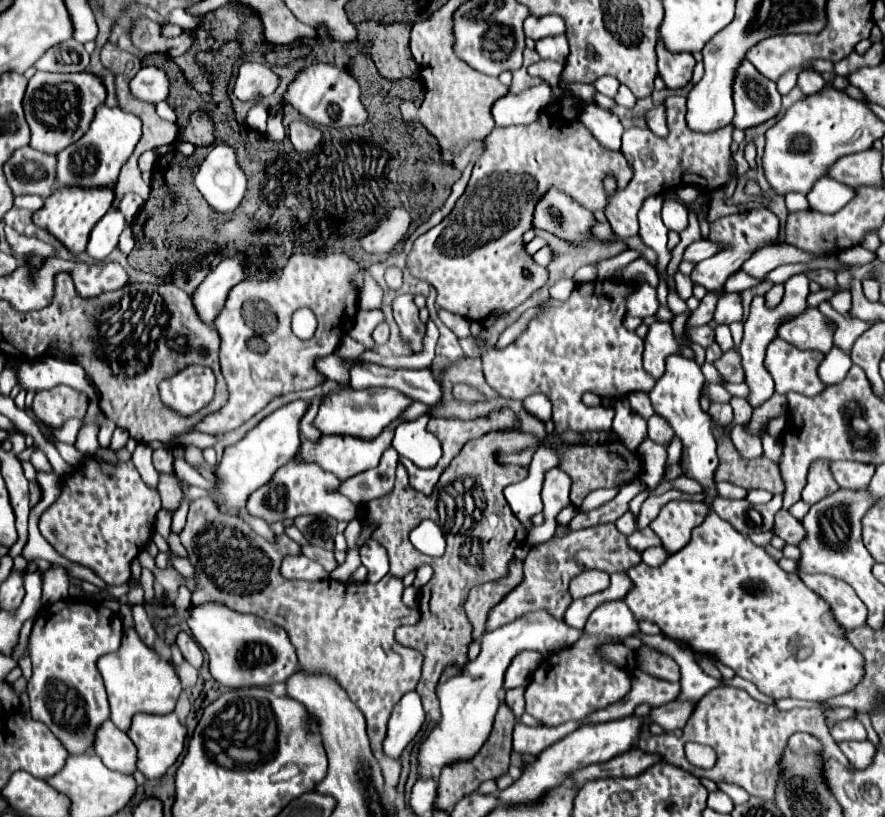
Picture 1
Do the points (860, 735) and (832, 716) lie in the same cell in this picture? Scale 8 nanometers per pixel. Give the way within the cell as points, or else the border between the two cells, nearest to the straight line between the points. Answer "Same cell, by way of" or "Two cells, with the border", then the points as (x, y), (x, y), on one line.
Two cells, with the border (829, 727), (833, 726), (836, 722), (856, 717)

